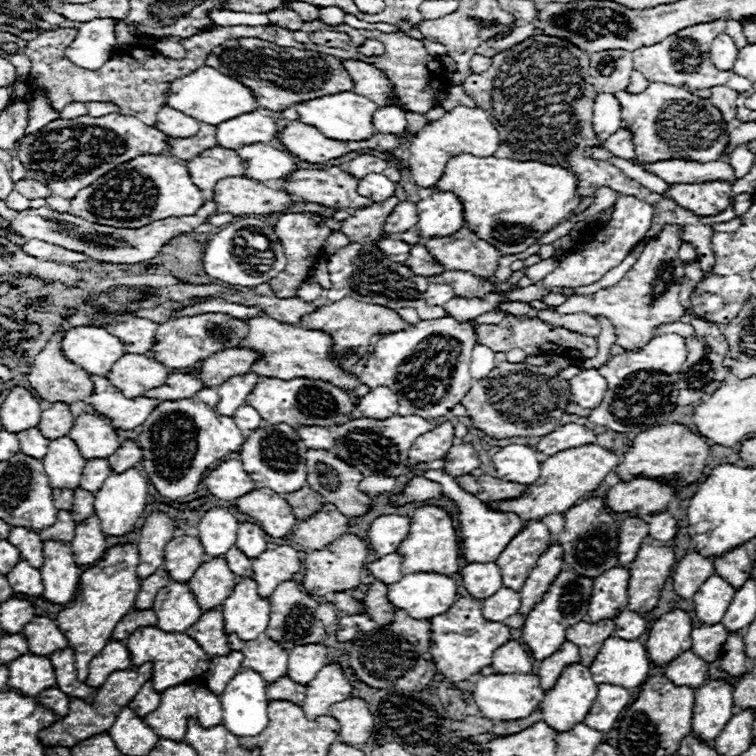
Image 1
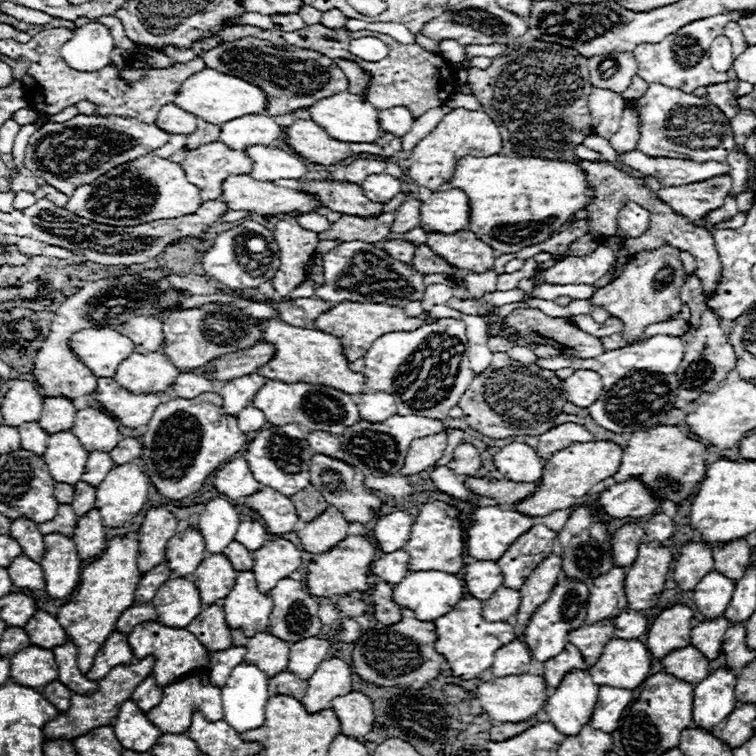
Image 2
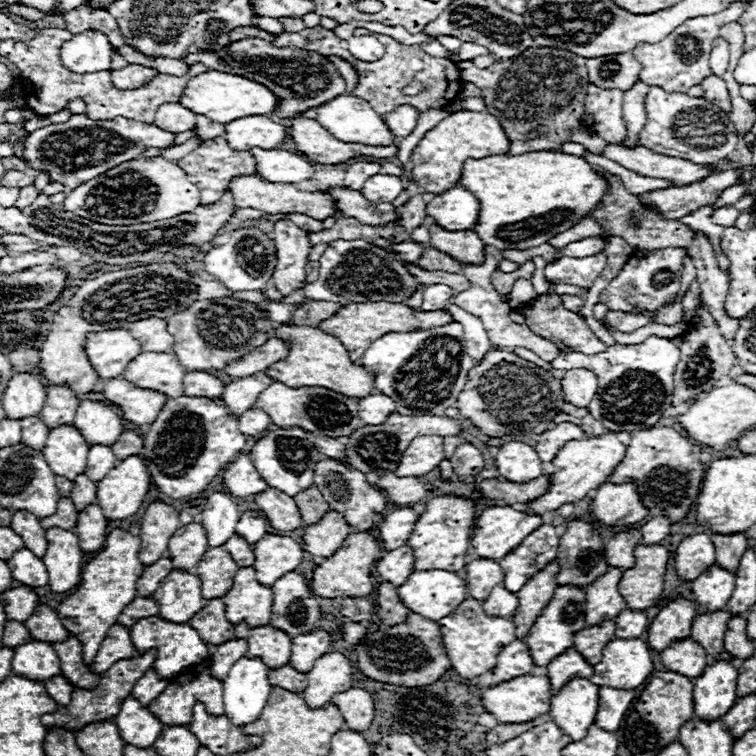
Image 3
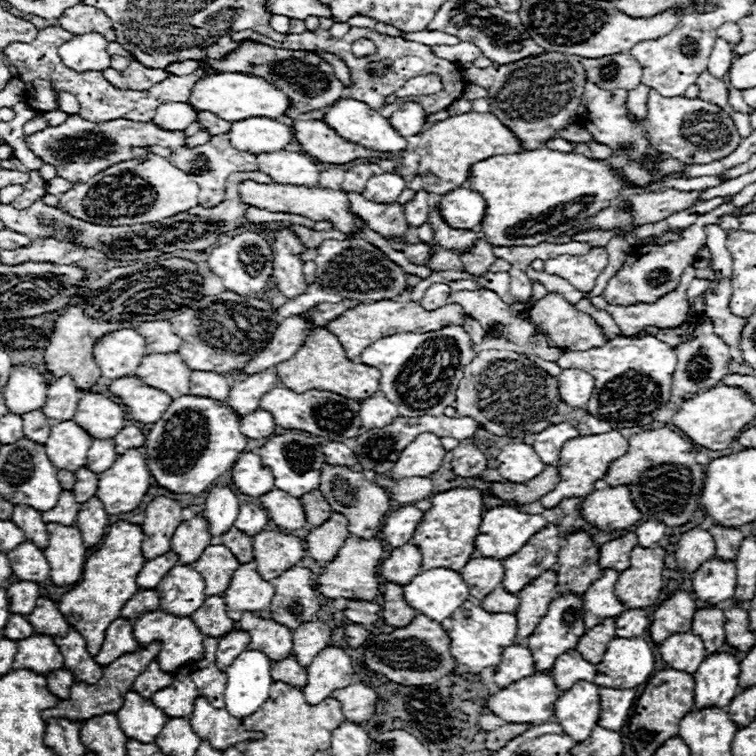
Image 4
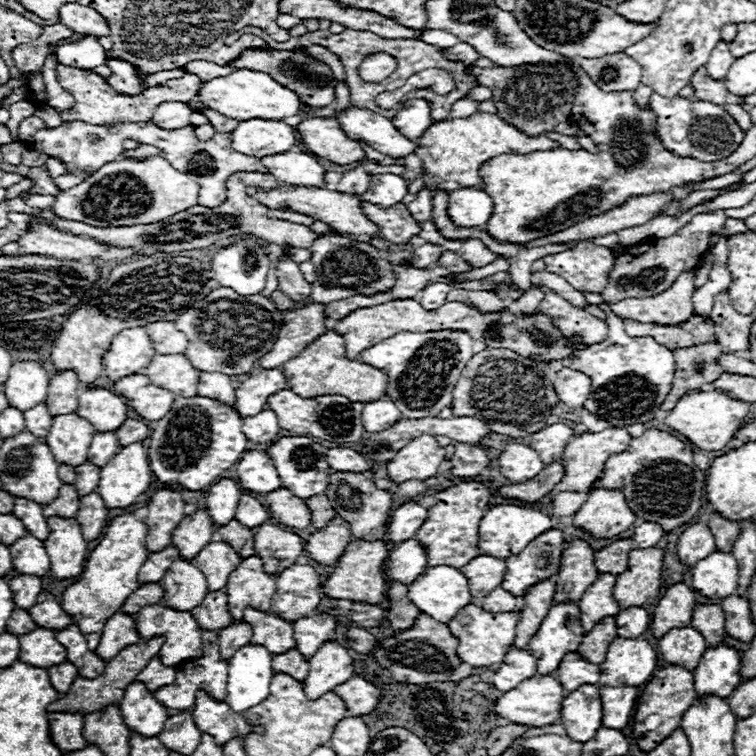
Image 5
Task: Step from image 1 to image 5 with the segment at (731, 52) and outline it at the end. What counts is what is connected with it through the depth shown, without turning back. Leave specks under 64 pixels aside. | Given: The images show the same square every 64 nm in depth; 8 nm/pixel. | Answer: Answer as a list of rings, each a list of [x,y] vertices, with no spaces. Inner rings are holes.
[[[720,40],[720,44],[716,44],[714,52],[710,54],[710,58],[708,58],[708,62],[706,62],[706,70],[708,70],[708,74],[710,74],[714,80],[724,80],[726,74],[728,74],[728,70],[730,70],[730,66],[734,64],[734,60],[736,60],[736,58],[730,54],[728,44]]]

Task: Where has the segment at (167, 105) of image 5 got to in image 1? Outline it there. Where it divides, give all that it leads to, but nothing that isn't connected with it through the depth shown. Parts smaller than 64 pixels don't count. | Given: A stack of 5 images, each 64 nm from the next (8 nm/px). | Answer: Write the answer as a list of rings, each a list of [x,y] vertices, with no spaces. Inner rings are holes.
[[[164,106],[158,112],[156,128],[162,130],[162,132],[166,132],[166,136],[174,136],[174,138],[194,136],[194,132],[198,132],[198,120],[194,120],[192,116],[180,112],[180,110]]]

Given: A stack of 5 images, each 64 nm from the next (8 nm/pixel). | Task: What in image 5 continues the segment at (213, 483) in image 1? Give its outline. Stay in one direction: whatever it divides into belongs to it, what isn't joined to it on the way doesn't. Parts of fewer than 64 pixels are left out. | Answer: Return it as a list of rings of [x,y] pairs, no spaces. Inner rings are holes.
[[[260,450],[244,452],[242,460],[238,462],[236,474],[238,474],[238,482],[250,492],[264,494],[282,488],[282,480],[278,478],[272,458]]]

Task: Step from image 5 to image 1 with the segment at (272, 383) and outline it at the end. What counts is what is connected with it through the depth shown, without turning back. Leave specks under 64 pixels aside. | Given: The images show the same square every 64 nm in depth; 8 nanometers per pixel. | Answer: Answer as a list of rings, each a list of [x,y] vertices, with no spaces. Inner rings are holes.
[[[252,372],[246,376],[232,376],[230,380],[226,380],[226,384],[220,384],[216,388],[220,396],[216,412],[222,416],[232,416],[240,406],[246,404],[246,398],[256,384],[258,384],[258,376]]]

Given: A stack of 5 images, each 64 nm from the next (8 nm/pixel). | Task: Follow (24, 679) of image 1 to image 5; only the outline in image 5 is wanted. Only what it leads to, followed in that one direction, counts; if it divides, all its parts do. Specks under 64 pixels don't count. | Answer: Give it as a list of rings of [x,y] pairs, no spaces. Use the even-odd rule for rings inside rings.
[[[34,628],[32,632],[20,636],[18,660],[40,668],[50,668],[66,660],[66,648],[56,640],[54,630]]]

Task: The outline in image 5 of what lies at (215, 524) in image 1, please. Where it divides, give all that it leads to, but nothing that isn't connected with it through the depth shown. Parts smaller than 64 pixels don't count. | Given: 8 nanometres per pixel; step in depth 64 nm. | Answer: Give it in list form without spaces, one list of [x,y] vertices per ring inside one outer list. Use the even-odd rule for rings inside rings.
[[[222,478],[210,486],[206,498],[206,510],[210,512],[216,526],[222,526],[234,518],[240,494],[242,494],[240,484],[232,478]]]

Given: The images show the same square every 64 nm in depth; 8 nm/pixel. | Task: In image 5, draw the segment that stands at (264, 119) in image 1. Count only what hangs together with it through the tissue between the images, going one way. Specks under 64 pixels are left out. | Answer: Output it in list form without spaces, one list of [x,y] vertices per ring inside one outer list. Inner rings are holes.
[[[244,120],[232,132],[232,148],[246,156],[270,156],[288,152],[298,144],[298,132],[282,120]]]

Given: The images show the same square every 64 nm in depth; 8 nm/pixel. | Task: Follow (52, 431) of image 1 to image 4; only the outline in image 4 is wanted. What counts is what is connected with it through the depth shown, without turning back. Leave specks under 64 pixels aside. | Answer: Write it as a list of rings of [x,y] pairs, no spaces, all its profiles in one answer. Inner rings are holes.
[[[70,376],[56,378],[48,386],[48,400],[44,404],[44,412],[46,416],[50,416],[50,420],[70,420],[76,412],[78,400],[80,390],[76,388],[74,380]]]

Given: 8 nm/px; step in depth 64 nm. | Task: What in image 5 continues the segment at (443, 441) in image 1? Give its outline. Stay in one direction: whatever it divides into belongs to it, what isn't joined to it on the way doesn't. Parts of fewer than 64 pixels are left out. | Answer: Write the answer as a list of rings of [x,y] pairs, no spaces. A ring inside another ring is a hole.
[[[422,434],[396,452],[386,464],[386,472],[396,484],[402,484],[404,480],[428,480],[436,476],[442,460],[444,448],[438,446],[434,436]]]

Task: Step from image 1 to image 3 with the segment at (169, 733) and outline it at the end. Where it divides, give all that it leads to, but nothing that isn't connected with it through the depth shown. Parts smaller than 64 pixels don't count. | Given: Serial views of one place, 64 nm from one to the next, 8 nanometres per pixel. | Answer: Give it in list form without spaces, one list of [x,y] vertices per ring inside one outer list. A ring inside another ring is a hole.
[[[208,656],[208,660],[204,660],[202,664],[196,664],[196,666],[190,666],[186,670],[182,670],[178,676],[172,678],[172,682],[166,686],[162,696],[158,696],[154,700],[154,704],[148,706],[154,714],[158,714],[162,718],[164,726],[170,726],[170,724],[190,724],[192,708],[194,708],[196,700],[202,700],[206,704],[208,712],[224,714],[224,702],[222,702],[224,682],[212,676],[210,666],[212,666],[212,656]]]

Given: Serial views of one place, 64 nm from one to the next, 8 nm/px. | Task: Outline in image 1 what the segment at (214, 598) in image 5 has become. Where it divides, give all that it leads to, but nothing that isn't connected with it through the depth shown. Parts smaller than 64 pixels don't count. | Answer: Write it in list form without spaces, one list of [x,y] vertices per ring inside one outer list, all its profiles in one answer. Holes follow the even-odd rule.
[[[208,610],[196,624],[190,626],[188,634],[198,640],[202,650],[210,656],[226,656],[230,652],[228,634],[224,630],[224,618],[220,610]]]

